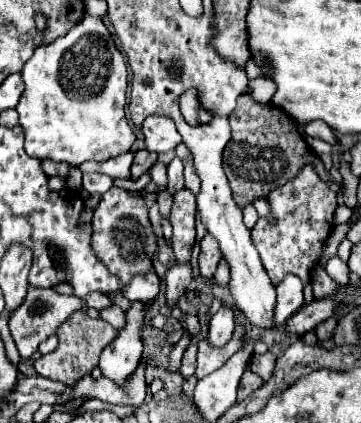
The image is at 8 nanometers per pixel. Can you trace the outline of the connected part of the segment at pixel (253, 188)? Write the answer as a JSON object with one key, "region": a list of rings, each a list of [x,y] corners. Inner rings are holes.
{"region":[[[240,95],[234,115],[230,119],[230,127],[232,127],[232,139],[224,149],[224,171],[230,181],[234,199],[240,207],[252,203],[256,197],[266,199],[266,195],[272,189],[282,187],[284,183],[294,179],[296,173],[306,163],[310,163],[322,179],[326,177],[324,165],[318,159],[318,155],[314,155],[308,149],[302,137],[292,137],[292,135],[300,135],[296,131],[298,127],[296,121],[276,105],[258,103],[250,95]]]}

